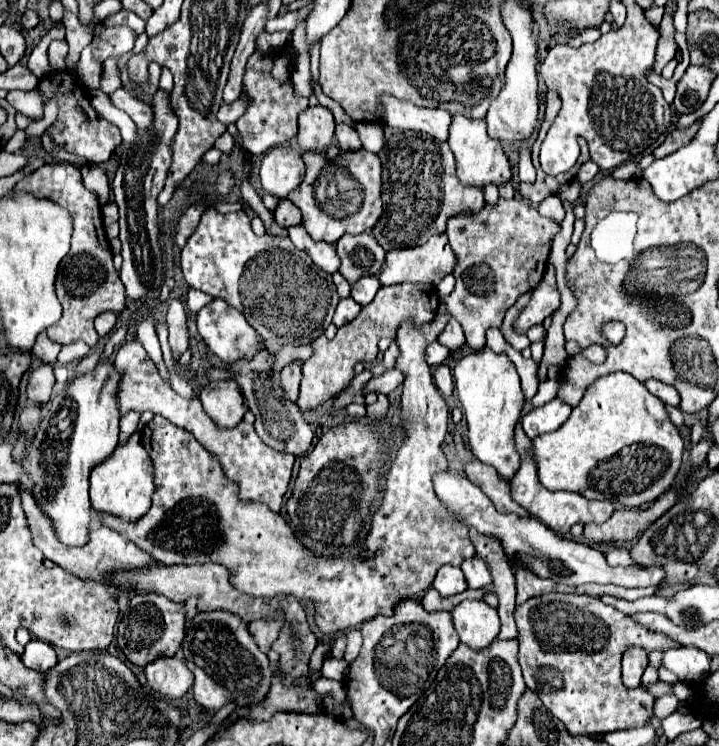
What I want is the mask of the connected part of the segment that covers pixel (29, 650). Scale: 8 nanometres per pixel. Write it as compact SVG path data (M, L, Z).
M32 640L26 646L20 660L24 662L26 668L32 668L36 672L46 672L58 662L54 648L50 644L46 644L46 642L42 642L42 640Z

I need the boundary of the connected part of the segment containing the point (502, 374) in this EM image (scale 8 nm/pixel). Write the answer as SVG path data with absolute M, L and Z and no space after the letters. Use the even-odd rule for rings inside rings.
M482 348L458 360L454 368L454 384L464 416L468 420L472 454L480 458L480 462L494 466L502 478L510 480L522 460L514 444L514 426L520 420L524 406L520 376L516 374L514 364L506 354L496 354L490 348Z

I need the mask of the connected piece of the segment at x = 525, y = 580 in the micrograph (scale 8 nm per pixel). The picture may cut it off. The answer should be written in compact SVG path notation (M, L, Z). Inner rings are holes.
M516 566L514 574L516 574L516 590L518 590L516 604L518 606L524 604L526 600L534 598L534 596L542 596L542 594L548 594L548 592L554 592L554 588L556 588L554 580L540 578L526 566Z

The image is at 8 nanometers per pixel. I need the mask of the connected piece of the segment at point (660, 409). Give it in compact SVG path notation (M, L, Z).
M616 372L598 378L580 404L572 410L570 418L550 434L540 434L532 440L532 454L538 466L538 478L548 490L570 490L590 500L614 500L626 508L636 508L652 502L668 492L680 470L684 440L678 428L670 422L668 412L656 396L650 396L646 386L634 376Z

